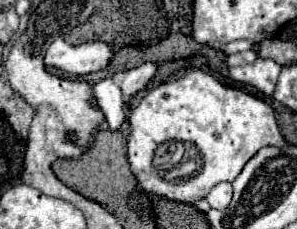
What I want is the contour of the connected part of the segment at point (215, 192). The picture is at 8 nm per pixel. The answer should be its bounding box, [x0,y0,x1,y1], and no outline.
[207,183,231,209]

